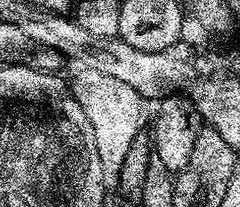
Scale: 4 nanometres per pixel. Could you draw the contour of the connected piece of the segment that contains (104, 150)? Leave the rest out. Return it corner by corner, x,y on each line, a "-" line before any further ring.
87,67
71,80
71,91
75,102
83,106
83,114
87,114
87,122
91,122
91,130
95,134
95,150
99,150
99,162
103,162
106,177
117,178
121,175
123,158
127,158
127,150
133,139
143,130
141,124
141,104
143,98
131,86
119,82
119,78
110,78
107,74
99,74
99,70

